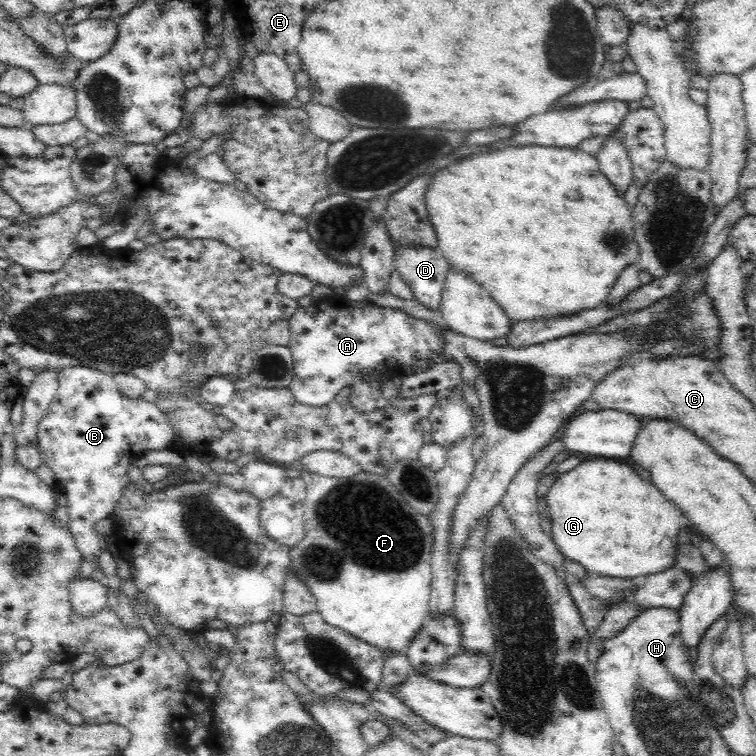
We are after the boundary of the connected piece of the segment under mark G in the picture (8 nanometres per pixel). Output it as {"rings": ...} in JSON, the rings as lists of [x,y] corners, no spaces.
{"rings":[[[590,460],[582,462],[573,470],[561,474],[547,492],[548,516],[552,522],[551,540],[568,559],[581,564],[589,574],[600,577],[628,578],[639,581],[649,574],[664,572],[675,566],[679,552],[680,520],[684,524],[681,510],[654,488],[644,482],[634,468],[614,460]]]}

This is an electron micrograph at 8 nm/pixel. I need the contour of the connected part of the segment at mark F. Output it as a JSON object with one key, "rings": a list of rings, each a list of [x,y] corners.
{"rings":[[[303,468],[300,478],[304,481],[307,489],[306,498],[302,503],[305,531],[302,540],[290,547],[290,552],[288,552],[290,562],[287,570],[292,571],[300,579],[300,583],[308,587],[308,591],[316,599],[318,613],[329,626],[340,628],[340,630],[348,632],[349,635],[362,640],[362,642],[379,648],[386,654],[404,654],[404,651],[411,645],[416,634],[419,633],[420,628],[423,627],[424,622],[430,616],[428,608],[433,581],[431,560],[434,544],[434,527],[429,517],[416,512],[385,476],[377,476],[364,471],[360,472],[358,476],[352,476],[352,478],[333,478],[319,476]]]}

